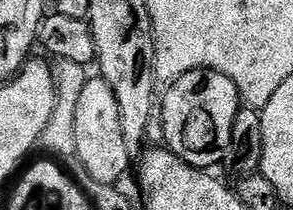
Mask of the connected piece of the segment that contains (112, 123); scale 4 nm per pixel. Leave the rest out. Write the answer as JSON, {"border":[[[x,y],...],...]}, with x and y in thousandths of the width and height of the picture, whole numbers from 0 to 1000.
{"border":[[[297,376],[256,514],[253,586],[256,757],[276,771],[273,810],[311,824],[311,843],[341,871],[410,876],[410,852],[440,814],[447,743],[406,595],[406,481],[392,481],[392,443],[379,443],[379,405],[365,405],[358,376]]]}

